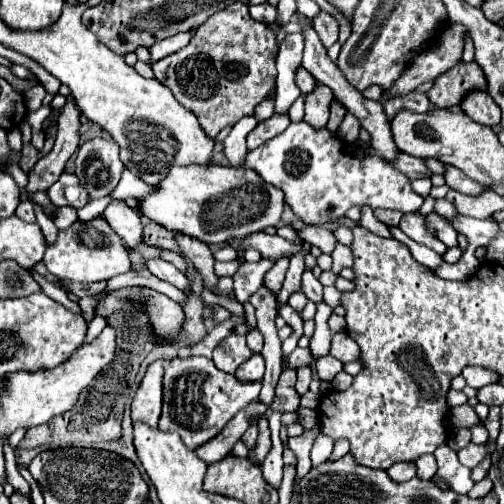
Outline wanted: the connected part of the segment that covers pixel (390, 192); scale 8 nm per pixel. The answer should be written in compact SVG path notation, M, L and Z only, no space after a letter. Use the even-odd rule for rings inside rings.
M307 121L291 123L281 135L263 143L255 151L249 151L243 165L255 169L267 183L279 187L285 193L285 203L309 225L321 225L333 217L341 217L353 205L409 213L417 211L425 201L411 189L409 179L381 157L367 155L359 148L353 149L327 127L317 129Z

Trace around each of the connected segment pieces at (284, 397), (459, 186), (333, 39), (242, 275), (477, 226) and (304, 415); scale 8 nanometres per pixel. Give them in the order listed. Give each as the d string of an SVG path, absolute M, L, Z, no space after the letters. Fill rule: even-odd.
M285 369L279 377L277 389L275 389L275 405L271 409L283 409L283 411L295 411L299 409L301 395L295 389L295 369Z
M445 165L445 181L451 189L459 191L459 193L467 193L467 195L481 195L485 189L483 185L479 185L477 181L471 181L461 169L453 167L453 165Z
M319 11L313 17L313 27L319 33L325 49L329 49L333 43L337 43L337 35L339 35L339 21L327 13L327 11Z
M261 259L259 263L243 263L239 267L239 271L233 275L235 279L235 295L241 303L247 301L247 297L251 297L255 293L255 289L259 289L259 285L263 283L263 277L265 273L271 269L275 261L267 261L267 259Z
M457 215L457 219L453 219L453 227L467 237L471 249L475 249L479 245L489 245L491 239L495 239L499 235L499 225L489 219L479 221L473 217Z
M301 407L301 409L299 409L299 415L301 415L299 423L301 423L305 429L311 429L311 427L317 423L317 413L315 413L315 409L305 409L305 407Z

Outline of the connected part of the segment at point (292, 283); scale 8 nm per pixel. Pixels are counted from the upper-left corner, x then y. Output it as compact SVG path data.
M303 243L305 247L303 247L303 251L299 251L297 255L293 255L291 257L291 265L289 265L289 271L287 271L287 277L285 277L285 283L283 283L283 287L281 287L281 291L279 291L279 295L277 295L277 301L283 301L283 303L287 303L287 297L289 297L289 293L291 291L297 291L301 285L299 285L299 281L301 281L301 273L303 273L303 261L305 261L305 255L311 251L311 243Z

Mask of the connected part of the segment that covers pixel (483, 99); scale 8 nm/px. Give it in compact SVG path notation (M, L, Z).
M473 89L471 93L467 93L461 101L461 107L473 121L487 125L487 127L493 127L501 115L499 105L483 89Z

